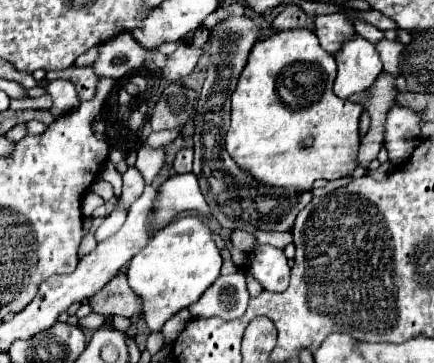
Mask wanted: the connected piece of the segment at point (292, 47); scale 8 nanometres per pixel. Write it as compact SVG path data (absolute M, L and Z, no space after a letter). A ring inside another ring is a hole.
M291 29L291 31L281 31L271 35L265 41L259 41L249 55L249 61L245 65L245 71L239 77L237 89L231 95L231 127L227 131L225 137L225 149L227 153L233 157L233 161L237 161L237 165L253 179L263 181L263 185L275 187L275 189L299 189L299 191L311 191L313 183L317 179L339 179L345 177L347 173L351 173L357 167L357 147L359 147L359 117L363 113L363 105L361 103L353 103L349 99L339 99L333 93L333 81L335 81L335 73L337 73L337 63L335 57L331 53L327 53L325 49L321 49L317 35L309 29ZM305 139L313 139L313 145L305 145Z

